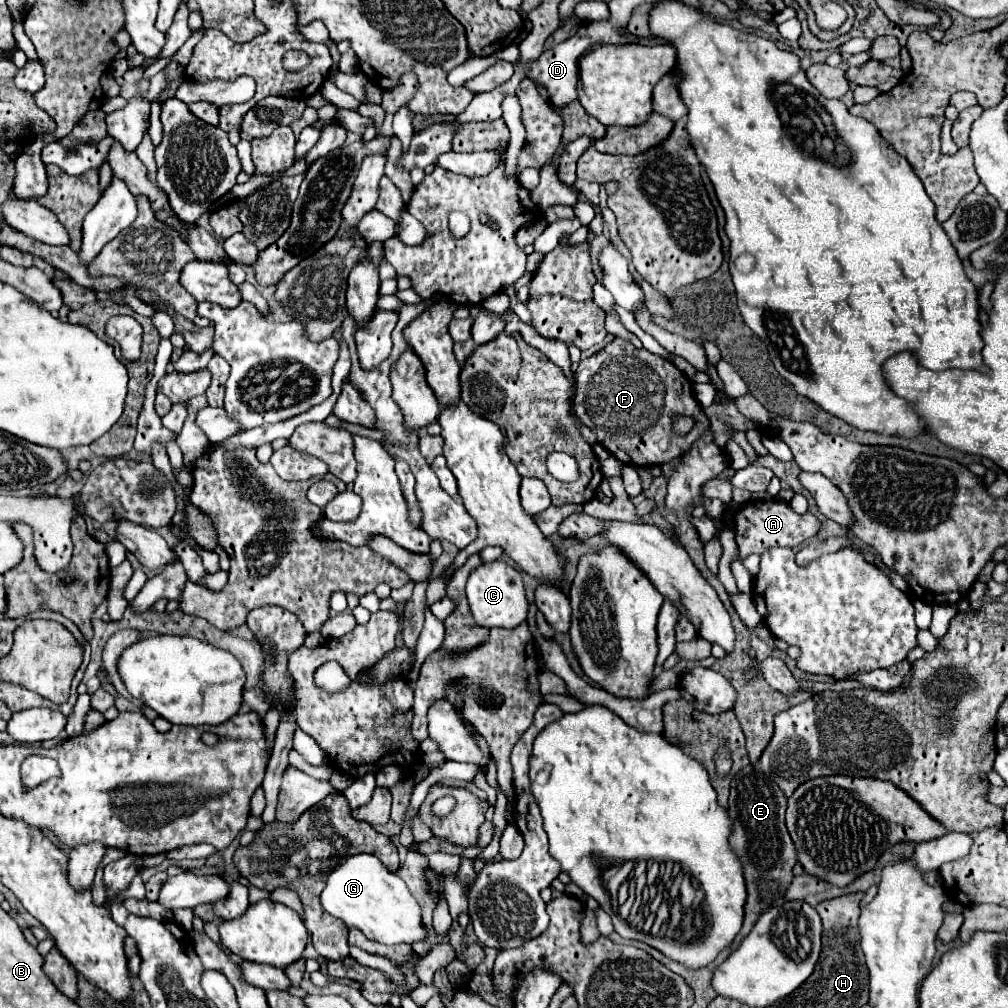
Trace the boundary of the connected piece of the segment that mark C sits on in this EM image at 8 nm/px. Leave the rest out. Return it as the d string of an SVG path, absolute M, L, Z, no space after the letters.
M504 561L484 563L476 571L472 571L472 577L468 579L468 585L466 585L466 593L468 593L472 615L476 623L482 627L514 629L520 623L524 623L528 617L528 599L526 599L520 571L516 571Z

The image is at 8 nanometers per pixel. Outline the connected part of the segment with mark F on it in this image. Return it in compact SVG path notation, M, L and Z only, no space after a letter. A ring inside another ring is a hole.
M614 339L596 355L580 361L576 369L576 397L574 411L578 419L596 433L598 443L618 461L626 465L664 465L680 457L684 449L700 435L700 429L708 429L710 421L702 413L694 399L690 379L672 363L656 357L646 349L636 349L632 343ZM658 399L662 407L658 411ZM672 415L688 415L698 419L696 427L686 435L672 431Z

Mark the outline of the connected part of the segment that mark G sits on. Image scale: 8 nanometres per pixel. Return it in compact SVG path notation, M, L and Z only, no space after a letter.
M368 853L348 857L328 875L322 891L322 907L330 915L346 921L348 927L358 927L366 939L384 945L414 945L428 937L422 923L422 909L410 895L406 883L396 873L384 869L384 865Z

